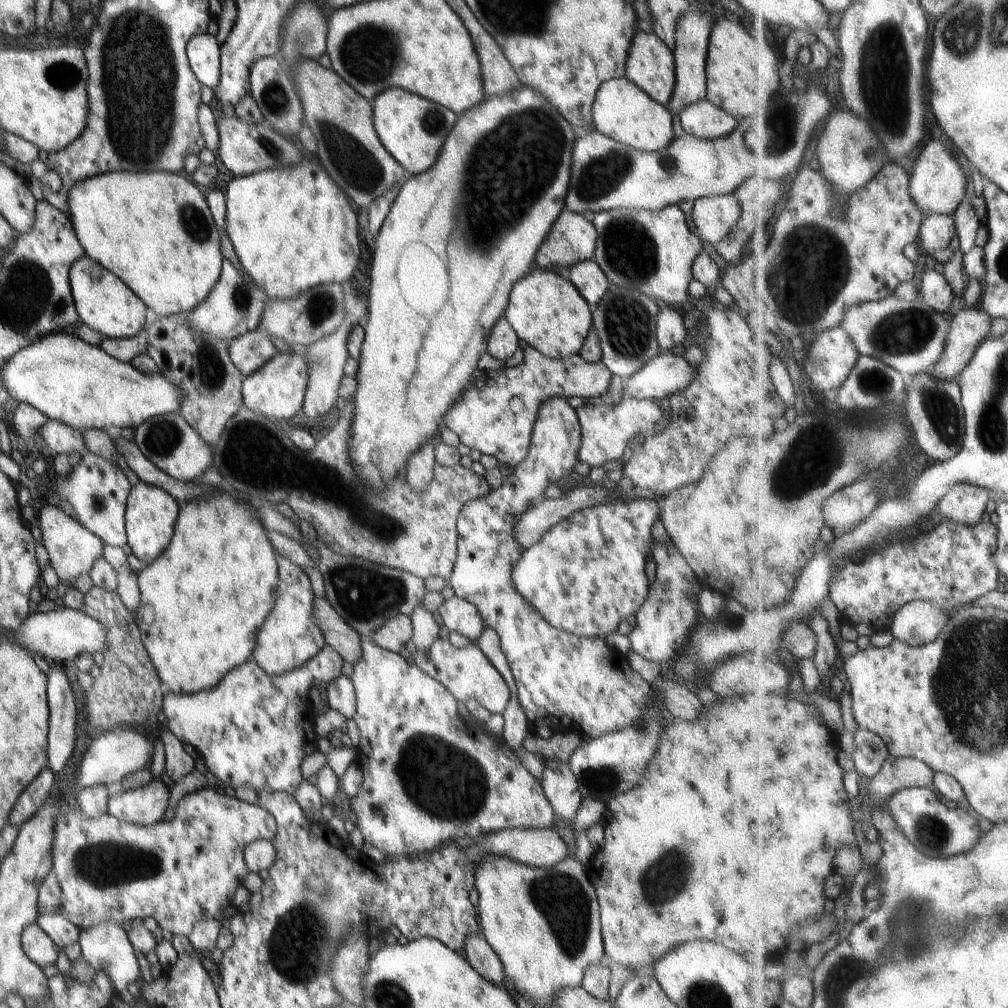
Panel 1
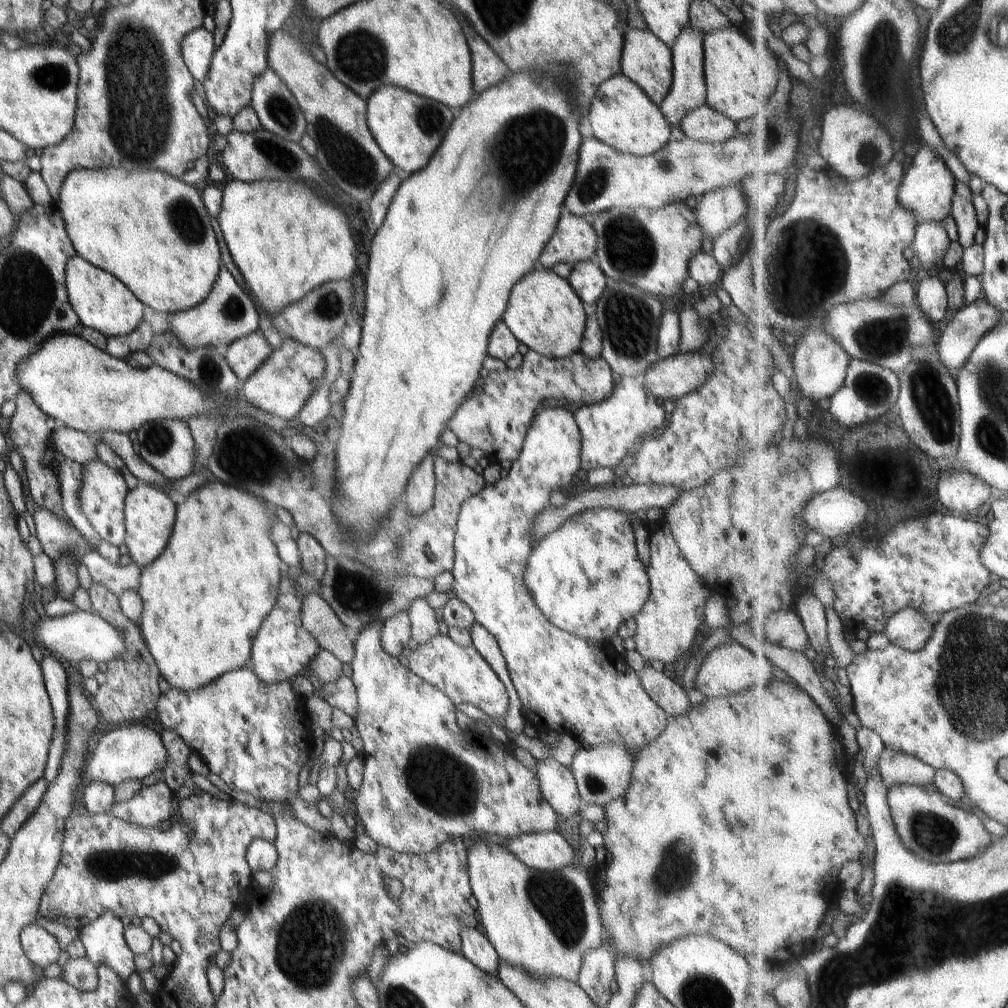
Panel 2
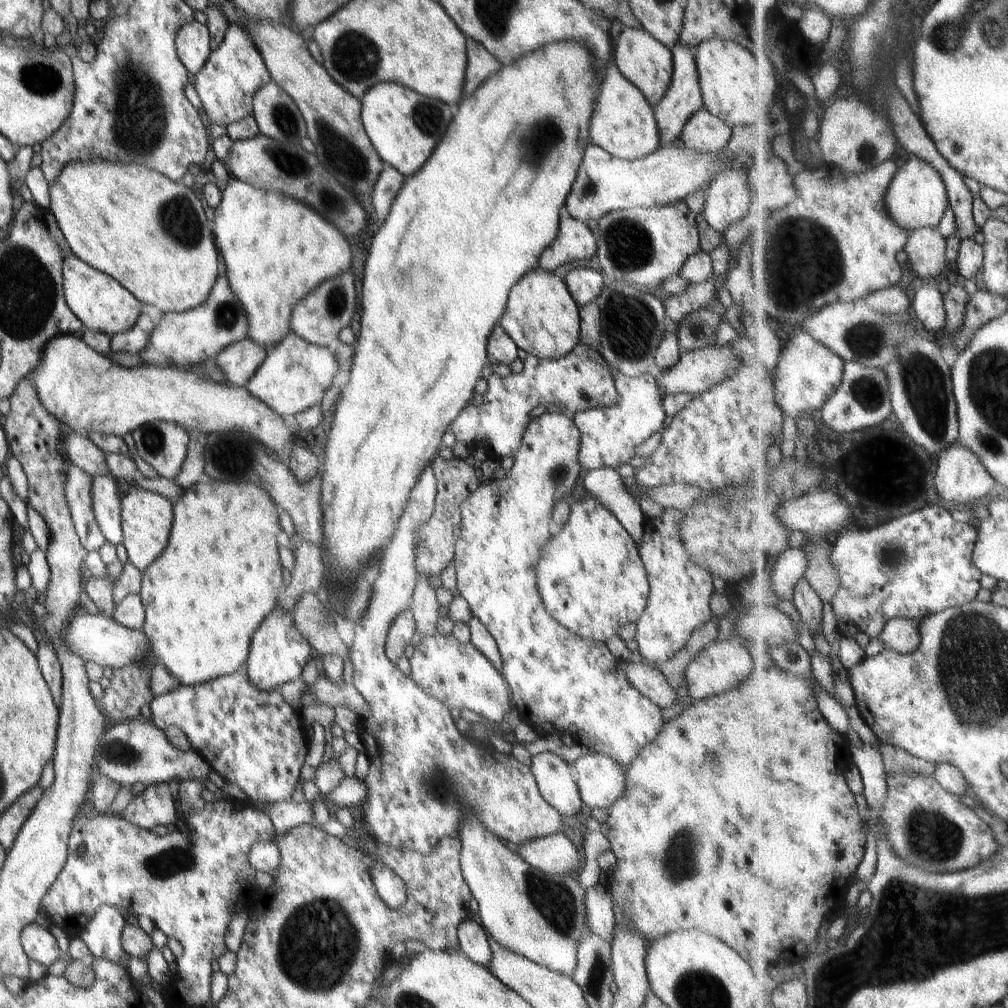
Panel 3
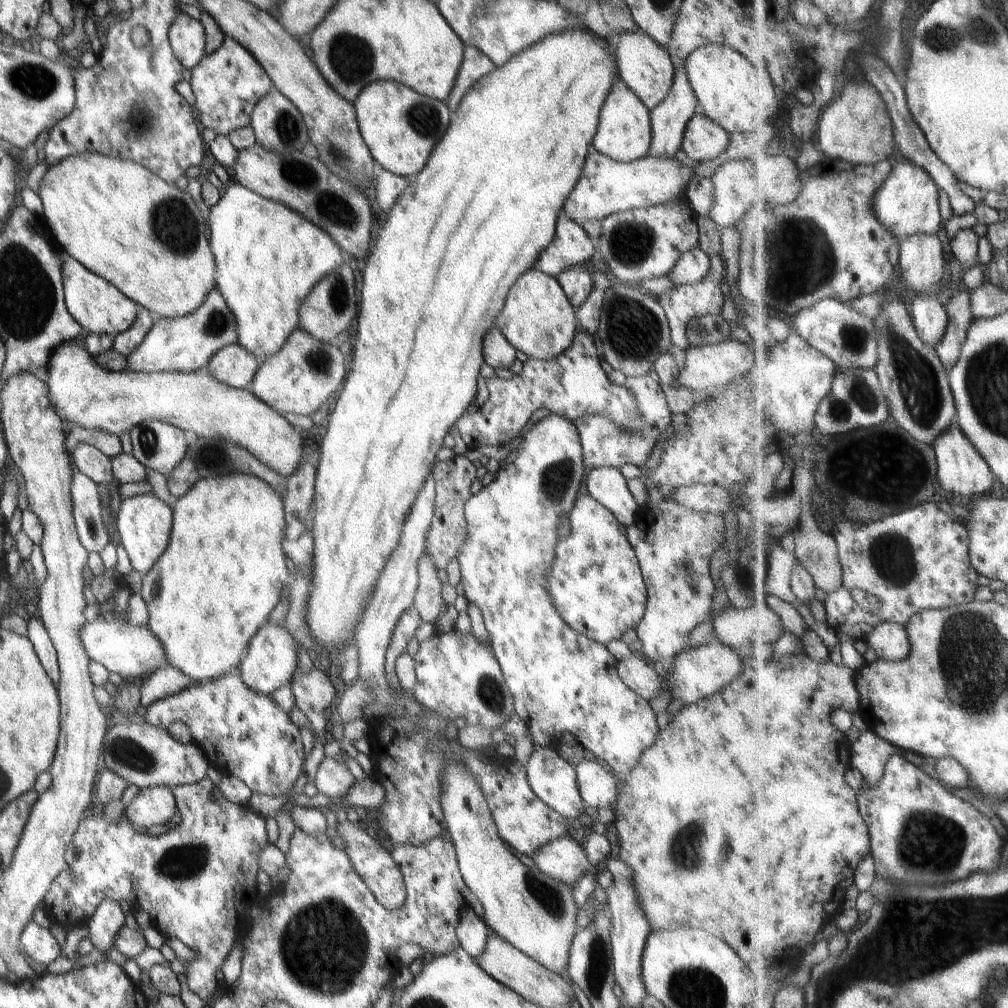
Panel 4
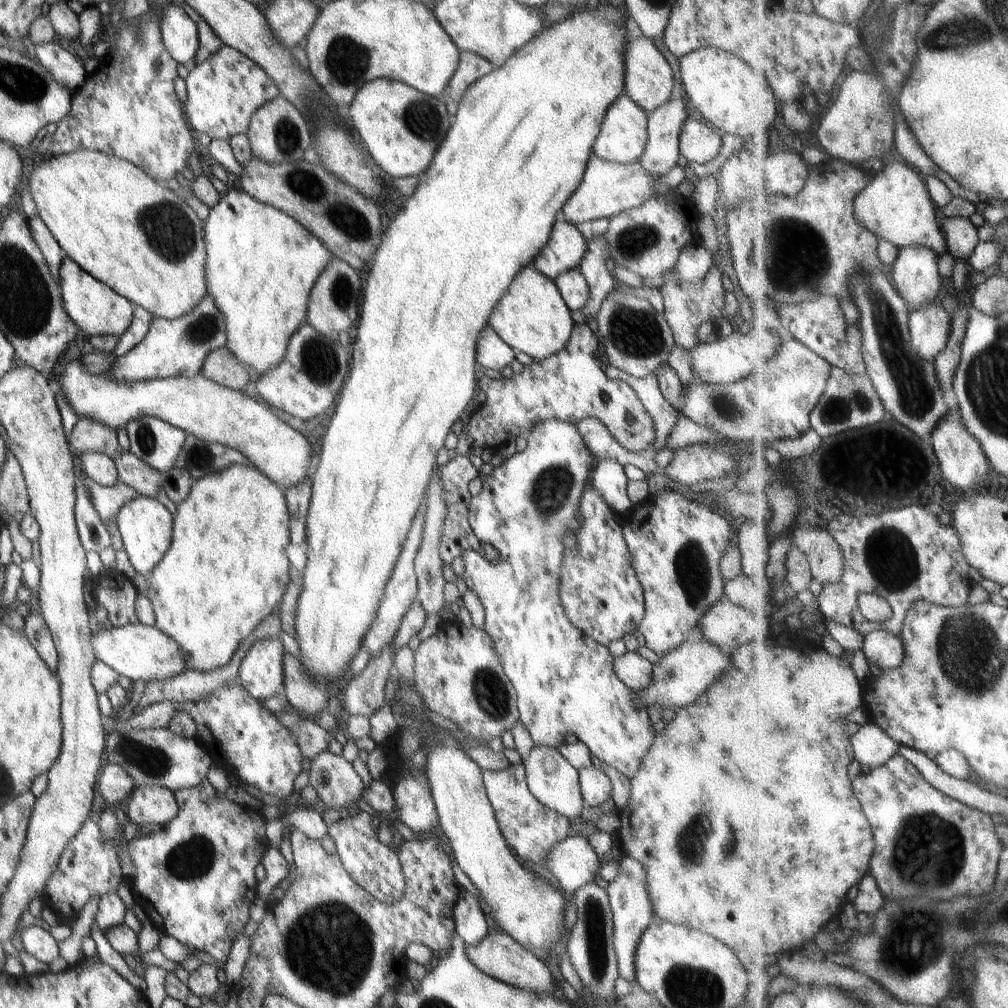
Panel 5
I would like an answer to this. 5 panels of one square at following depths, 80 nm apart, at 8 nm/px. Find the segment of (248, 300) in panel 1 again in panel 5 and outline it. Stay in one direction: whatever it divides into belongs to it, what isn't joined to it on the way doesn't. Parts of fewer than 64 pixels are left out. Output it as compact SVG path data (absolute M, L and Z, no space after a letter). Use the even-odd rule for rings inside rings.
M206 294L192 312L180 318L168 320L153 317L144 340L141 340L128 354L115 357L107 376L115 381L127 383L175 376L192 378L201 372L208 353L224 347L226 341L223 316Z

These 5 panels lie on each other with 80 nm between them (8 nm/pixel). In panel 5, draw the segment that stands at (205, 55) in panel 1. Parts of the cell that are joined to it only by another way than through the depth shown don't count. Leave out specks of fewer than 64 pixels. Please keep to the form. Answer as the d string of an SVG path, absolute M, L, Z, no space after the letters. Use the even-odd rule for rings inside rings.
M181 2L168 6L159 20L162 42L178 64L192 66L198 48L198 29L184 12Z

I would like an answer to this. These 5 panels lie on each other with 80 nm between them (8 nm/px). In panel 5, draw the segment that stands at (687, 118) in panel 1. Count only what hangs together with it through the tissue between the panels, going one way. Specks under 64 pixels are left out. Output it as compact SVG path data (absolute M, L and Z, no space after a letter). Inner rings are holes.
M686 119L680 127L679 151L687 162L706 164L720 153L725 135L708 123Z

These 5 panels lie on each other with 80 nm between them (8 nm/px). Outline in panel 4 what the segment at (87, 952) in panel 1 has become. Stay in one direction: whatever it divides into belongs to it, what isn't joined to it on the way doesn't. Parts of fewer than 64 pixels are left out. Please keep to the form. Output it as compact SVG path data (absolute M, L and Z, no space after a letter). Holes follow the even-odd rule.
M110 899L103 900L89 917L88 938L100 952L106 954L107 950L115 946L115 938L120 928L125 925L124 920L120 904Z

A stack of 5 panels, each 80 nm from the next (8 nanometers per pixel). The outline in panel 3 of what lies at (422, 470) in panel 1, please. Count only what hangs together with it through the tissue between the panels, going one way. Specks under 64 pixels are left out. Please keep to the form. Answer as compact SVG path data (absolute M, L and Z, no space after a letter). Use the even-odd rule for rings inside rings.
M430 464L422 471L419 476L416 486L411 490L408 504L404 509L403 515L399 518L396 523L395 533L392 542L381 552L381 557L379 558L379 575L374 580L371 586L371 597L368 601L368 606L365 608L363 615L355 620L354 624L354 642L350 649L350 660L354 667L353 671L353 685L356 690L362 695L362 698L369 704L368 716L364 716L359 721L359 727L357 733L359 734L364 746L366 747L365 754L369 760L369 772L365 777L364 782L368 787L369 797L365 800L364 806L360 806L356 813L365 822L367 832L372 836L376 842L382 843L394 848L399 849L412 849L416 852L429 853L432 847L444 837L456 836L459 827L459 820L462 815L474 811L475 815L481 820L490 832L493 832L497 837L502 838L502 840L508 840L508 842L514 842L520 847L527 842L533 841L534 839L541 839L542 837L547 837L550 835L555 835L560 833L560 828L562 828L562 815L555 809L552 808L543 798L540 796L538 787L536 786L536 781L532 776L530 767L521 763L520 761L513 758L511 755L506 753L498 754L498 758L494 758L494 751L491 749L490 744L478 740L469 740L460 734L460 731L456 728L455 721L457 716L454 716L450 711L442 704L439 700L434 697L428 696L414 681L412 677L402 674L393 662L390 662L385 655L385 644L387 641L388 631L391 627L392 621L402 612L404 609L408 609L413 599L413 592L415 589L415 584L417 583L418 572L416 570L416 549L419 543L419 534L421 526L427 523L432 516L435 509L435 496L437 493L437 480L435 474L433 473L433 468Z

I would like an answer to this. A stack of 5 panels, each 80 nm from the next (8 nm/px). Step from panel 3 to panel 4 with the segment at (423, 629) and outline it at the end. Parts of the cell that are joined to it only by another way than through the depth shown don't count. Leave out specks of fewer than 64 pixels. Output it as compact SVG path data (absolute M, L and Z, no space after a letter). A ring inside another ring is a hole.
M426 552L417 562L419 583L416 589L413 605L421 616L423 624L433 624L440 616L440 607L443 598L441 595L441 582L438 579L436 565L433 565L433 558Z

